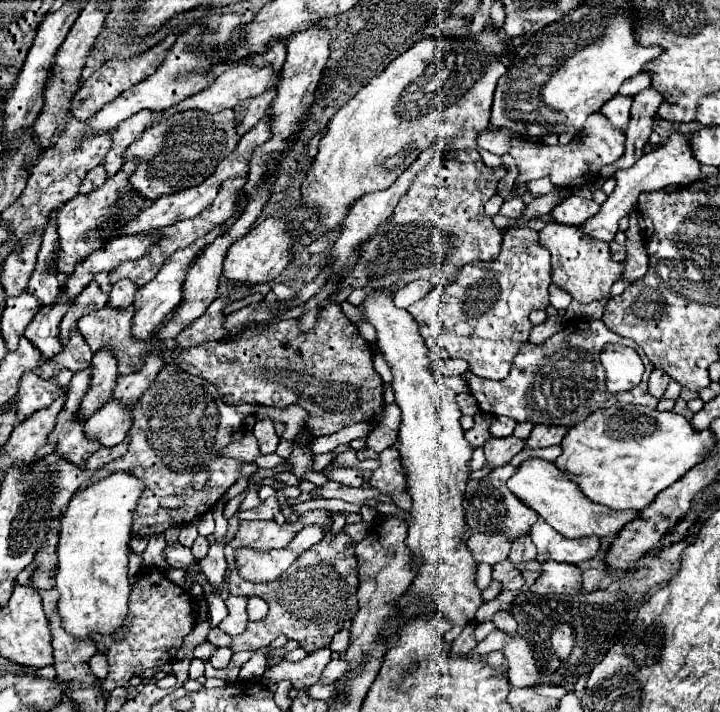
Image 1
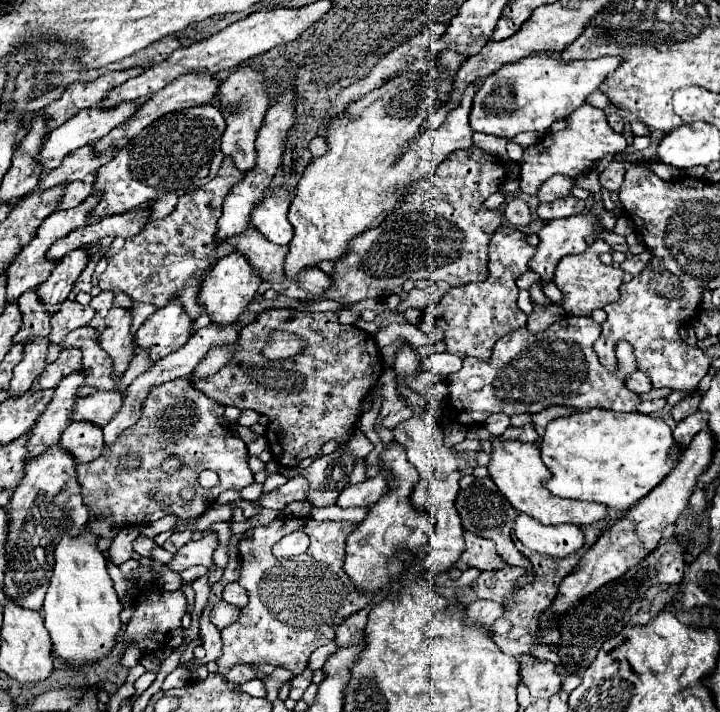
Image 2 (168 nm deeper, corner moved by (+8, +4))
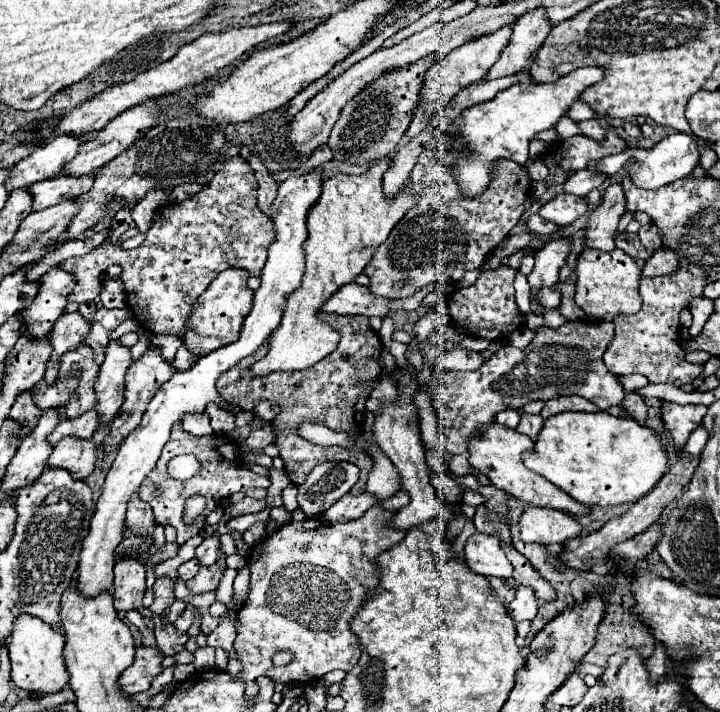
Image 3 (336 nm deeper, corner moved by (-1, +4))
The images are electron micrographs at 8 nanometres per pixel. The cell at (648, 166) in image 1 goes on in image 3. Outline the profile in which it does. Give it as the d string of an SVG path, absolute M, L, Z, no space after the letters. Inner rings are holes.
M559 236L535 252L535 268L527 276L531 288L545 288L559 282L559 270L567 264L571 242L569 236Z

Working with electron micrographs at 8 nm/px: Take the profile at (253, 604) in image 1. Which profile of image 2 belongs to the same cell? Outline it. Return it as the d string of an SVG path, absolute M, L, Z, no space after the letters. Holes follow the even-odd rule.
M230 582L224 586L222 590L222 598L228 602L228 604L234 604L238 608L244 608L248 604L248 596L246 596L246 590L238 584L238 582Z

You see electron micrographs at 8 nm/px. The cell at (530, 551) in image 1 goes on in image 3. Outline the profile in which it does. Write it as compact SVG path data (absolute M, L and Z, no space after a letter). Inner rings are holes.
M509 580L509 584L515 590L515 598L511 604L507 604L507 612L515 622L533 620L541 602L537 600L537 596L533 596L533 590L529 586L515 586L513 580Z

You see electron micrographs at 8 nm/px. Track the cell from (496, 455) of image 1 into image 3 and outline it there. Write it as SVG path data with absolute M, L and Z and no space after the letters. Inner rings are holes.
M521 412L521 422L519 422L519 426L517 426L517 430L519 430L521 434L529 436L531 440L537 440L541 428L543 428L543 418L541 418L539 414L537 414L537 416L531 416L531 414Z

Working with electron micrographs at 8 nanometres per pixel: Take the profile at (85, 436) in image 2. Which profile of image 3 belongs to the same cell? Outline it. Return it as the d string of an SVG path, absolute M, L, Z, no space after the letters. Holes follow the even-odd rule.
M65 436L55 444L53 454L49 456L51 468L65 468L75 480L85 480L97 462L99 446L89 440L77 440L77 436Z

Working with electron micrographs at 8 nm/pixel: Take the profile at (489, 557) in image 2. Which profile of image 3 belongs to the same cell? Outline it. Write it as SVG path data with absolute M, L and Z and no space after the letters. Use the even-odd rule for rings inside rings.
M475 532L467 540L463 556L465 556L465 564L481 576L509 578L513 574L513 566L505 558L499 538L495 538L495 536Z

